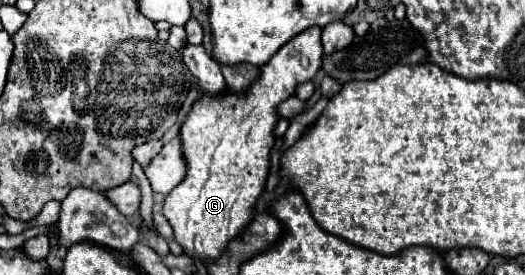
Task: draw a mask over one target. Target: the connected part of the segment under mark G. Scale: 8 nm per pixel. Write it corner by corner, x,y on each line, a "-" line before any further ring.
321,27
305,29
303,33
293,37
293,41
285,43
281,47
281,53
275,53
269,65
261,67
263,79
253,85
253,93
249,93
249,97
237,97
237,93
229,91
225,97
201,97
193,103
193,109
179,133
183,139
183,153
189,163
189,173
185,175
185,181
181,181
181,185
177,185
165,197
163,203
163,215
175,231
175,241
183,245
189,257
217,259
221,255
221,249
225,249
233,235
237,235
251,221
251,211
267,181
269,153
275,143
273,129
279,119
277,105
293,95
297,83
311,81
317,75
321,67
321,57

